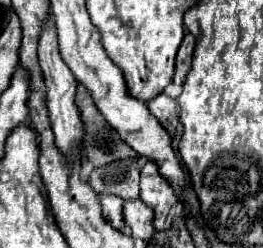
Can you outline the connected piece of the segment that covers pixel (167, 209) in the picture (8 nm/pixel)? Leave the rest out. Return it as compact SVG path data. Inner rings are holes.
M147 162L141 168L141 200L155 212L155 220L153 220L155 230L157 232L169 230L171 220L173 220L171 212L179 200L177 200L173 188L165 182L165 178L161 178L161 174L157 172L157 166L153 166L153 162Z

